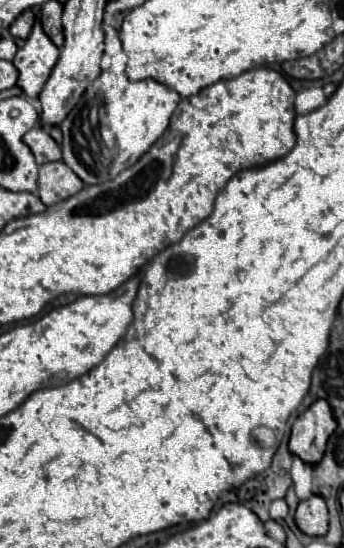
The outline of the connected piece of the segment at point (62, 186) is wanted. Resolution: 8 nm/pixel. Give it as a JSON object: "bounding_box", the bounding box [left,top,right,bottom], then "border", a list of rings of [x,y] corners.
{"bounding_box":[39,161,83,205],"border":[[[63,161],[45,163],[39,169],[39,199],[45,205],[63,201],[83,189],[83,181],[65,167]]]}

